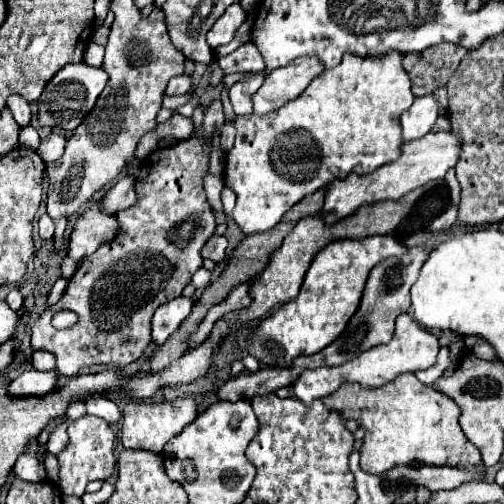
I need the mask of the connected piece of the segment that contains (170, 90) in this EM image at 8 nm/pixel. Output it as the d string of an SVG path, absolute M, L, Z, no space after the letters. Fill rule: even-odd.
M177 75L177 77L173 77L171 81L169 81L169 85L167 85L167 95L183 95L183 93L189 93L191 91L191 85L193 85L193 81L191 81L191 77L189 75Z

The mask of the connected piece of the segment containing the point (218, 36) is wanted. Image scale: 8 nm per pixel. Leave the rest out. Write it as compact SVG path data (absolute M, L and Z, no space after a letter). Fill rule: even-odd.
M239 3L235 5L229 5L227 11L215 21L215 25L209 29L207 33L207 43L215 49L219 45L225 45L229 43L233 37L235 37L235 31L237 27L243 23L245 19L245 11L241 9Z

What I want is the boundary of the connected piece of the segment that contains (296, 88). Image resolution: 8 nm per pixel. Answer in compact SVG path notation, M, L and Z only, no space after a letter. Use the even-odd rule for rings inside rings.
M299 57L291 61L291 65L279 67L271 71L259 91L253 95L253 113L267 115L277 111L291 99L299 97L303 89L323 71L323 65L315 61L315 57Z

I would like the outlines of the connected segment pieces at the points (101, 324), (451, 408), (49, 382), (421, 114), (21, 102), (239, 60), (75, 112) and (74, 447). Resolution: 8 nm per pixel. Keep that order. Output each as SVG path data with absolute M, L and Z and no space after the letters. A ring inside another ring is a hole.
M197 133L171 147L157 149L143 159L139 177L135 181L137 201L129 209L119 211L115 215L119 221L119 233L111 241L101 243L91 257L81 259L59 303L45 309L31 325L33 331L31 347L53 353L57 357L59 375L73 377L83 367L95 363L105 363L109 367L123 369L125 365L141 357L143 349L151 341L149 323L155 307L179 297L185 285L189 285L191 275L203 265L199 251L207 241L207 237L211 237L215 231L215 215L203 191L203 173L207 171L207 167L209 167L209 159L203 155L201 135ZM61 309L71 309L79 315L79 321L65 331L51 327L51 315L55 315Z
M403 373L395 381L383 385L383 387L371 387L363 389L359 383L343 383L335 393L321 399L327 409L335 409L345 419L357 419L359 427L365 429L363 447L361 453L361 467L367 473L383 473L395 465L411 465L411 463L425 463L425 465L449 465L449 467L465 467L471 469L475 465L483 467L477 447L463 435L459 427L459 407L451 397L439 393L437 389L423 385L413 373Z
M27 369L29 373L21 373L17 379L11 381L7 391L13 397L41 397L43 393L49 393L55 389L57 375L55 373L43 373L37 369Z
M431 95L419 97L413 101L413 105L401 115L401 137L403 143L409 143L413 139L423 137L431 131L435 119L437 119L437 103Z
M9 97L7 99L7 107L11 109L15 121L19 123L19 127L25 127L31 123L31 107L23 97Z
M249 41L235 49L231 55L218 59L219 66L225 75L231 73L247 73L247 71L263 71L263 59L257 51L257 47Z
M87 63L65 65L63 69L59 69L59 73L55 73L55 77L51 77L51 81L43 89L43 93L49 93L49 99L35 101L37 125L41 129L57 127L63 131L73 131L75 127L81 125L83 117L93 109L99 93L105 89L105 83L107 83L107 73L101 67L91 67Z
M83 415L83 417L71 421L67 433L69 433L69 445L65 451L61 451L57 455L59 467L61 467L59 489L63 495L81 497L85 493L85 487L89 481L107 479L115 471L115 463L117 463L115 453L113 453L115 433L105 419L93 417L93 415Z

